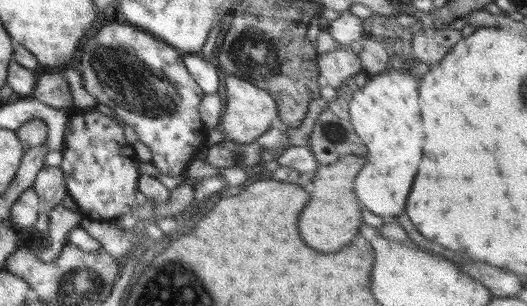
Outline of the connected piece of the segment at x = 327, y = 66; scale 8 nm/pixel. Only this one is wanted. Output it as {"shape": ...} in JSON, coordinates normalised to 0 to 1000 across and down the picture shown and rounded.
{"shape":[[[645,144],[636,167],[603,180],[602,219],[613,275],[645,284],[653,261],[687,235],[681,180],[662,147]]]}

